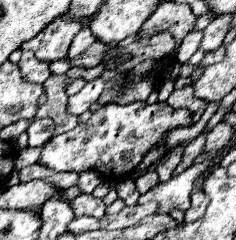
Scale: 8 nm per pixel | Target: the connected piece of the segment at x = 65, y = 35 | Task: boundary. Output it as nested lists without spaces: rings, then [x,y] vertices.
[[[56,18],[52,24],[48,24],[38,36],[24,42],[20,50],[32,50],[38,60],[42,62],[54,62],[66,58],[66,52],[72,44],[72,38],[82,30],[80,20],[72,18]]]

